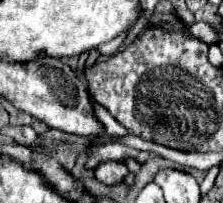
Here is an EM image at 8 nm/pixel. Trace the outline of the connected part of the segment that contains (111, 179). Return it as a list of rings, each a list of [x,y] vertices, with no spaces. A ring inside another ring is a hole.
[[[105,162],[95,170],[95,178],[107,186],[121,184],[125,180],[125,176],[127,176],[127,166],[121,162],[119,164],[117,162]]]

